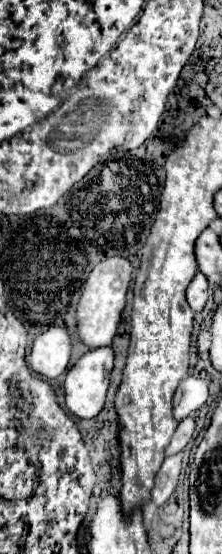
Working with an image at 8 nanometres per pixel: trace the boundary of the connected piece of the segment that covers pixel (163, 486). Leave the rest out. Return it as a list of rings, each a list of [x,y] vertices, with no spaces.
[[[181,454],[167,456],[155,476],[155,486],[151,490],[151,502],[155,506],[165,504],[167,498],[173,494],[179,480],[179,472],[181,472]]]

